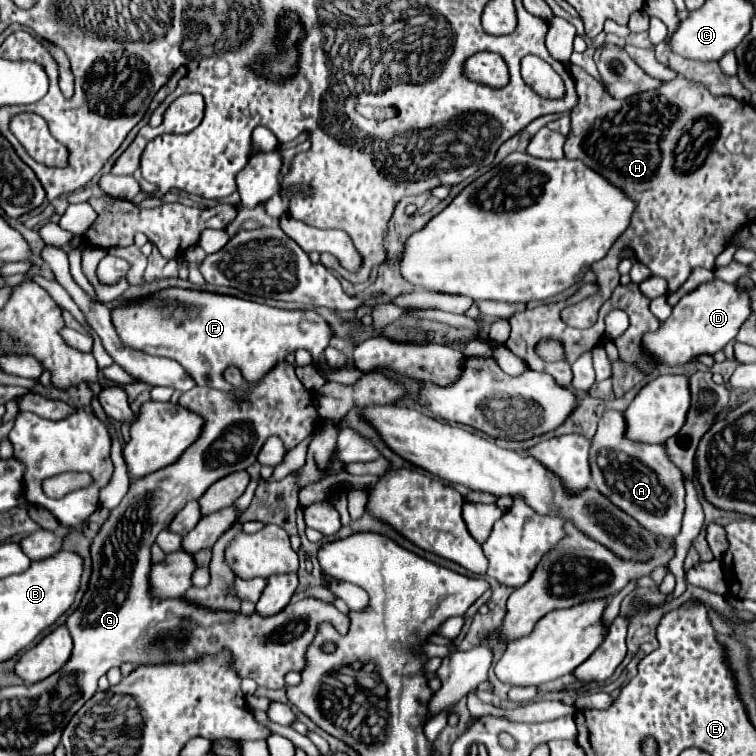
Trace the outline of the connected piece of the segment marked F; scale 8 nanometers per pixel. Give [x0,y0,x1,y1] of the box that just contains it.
[112,288,332,392]

